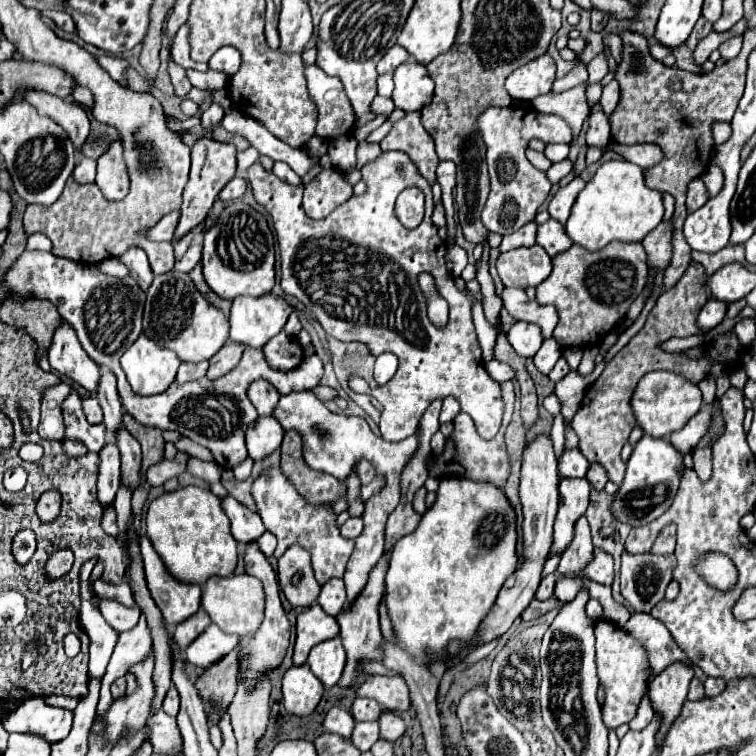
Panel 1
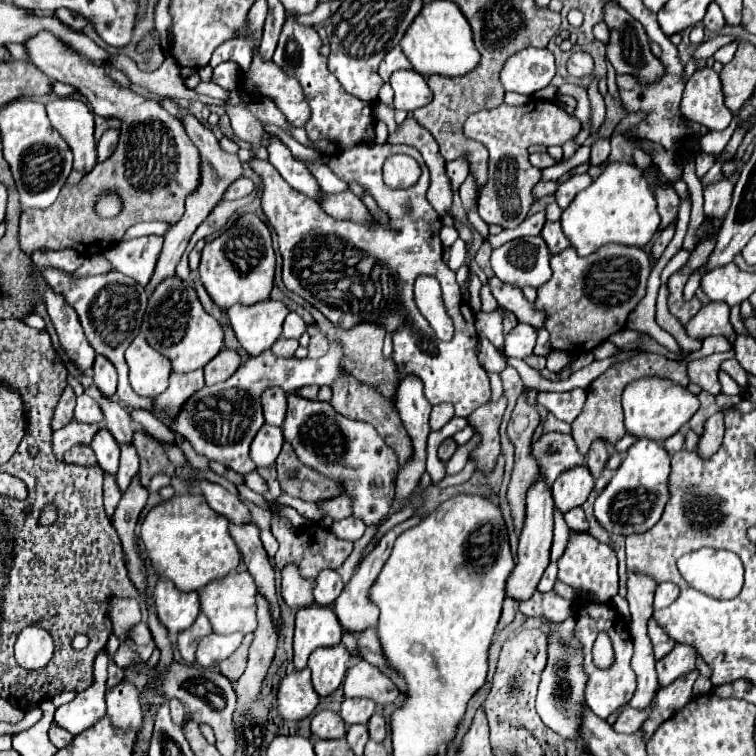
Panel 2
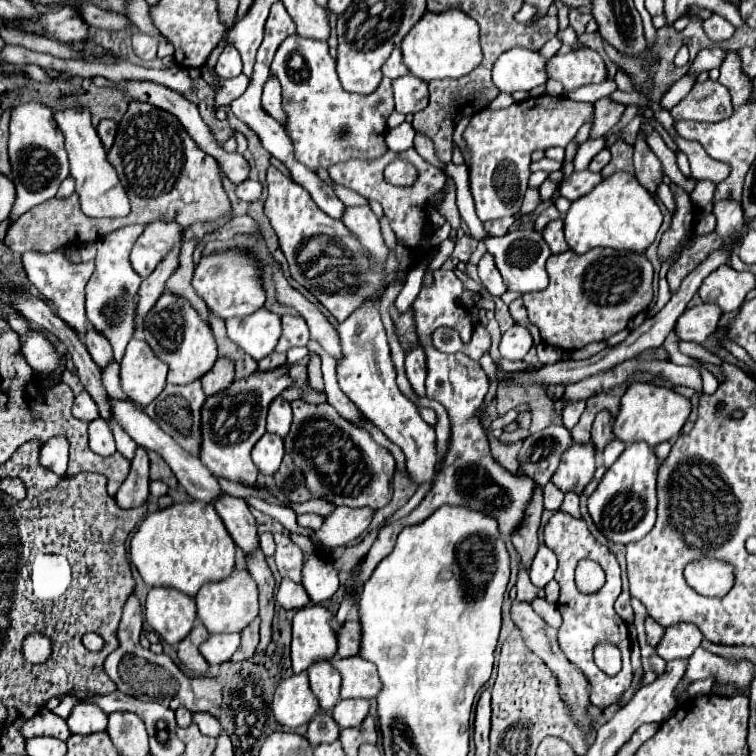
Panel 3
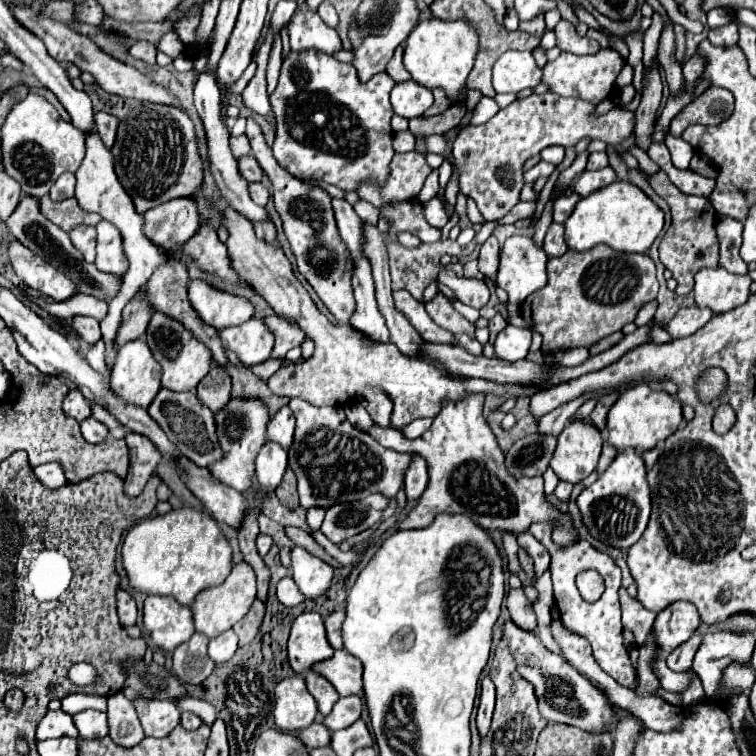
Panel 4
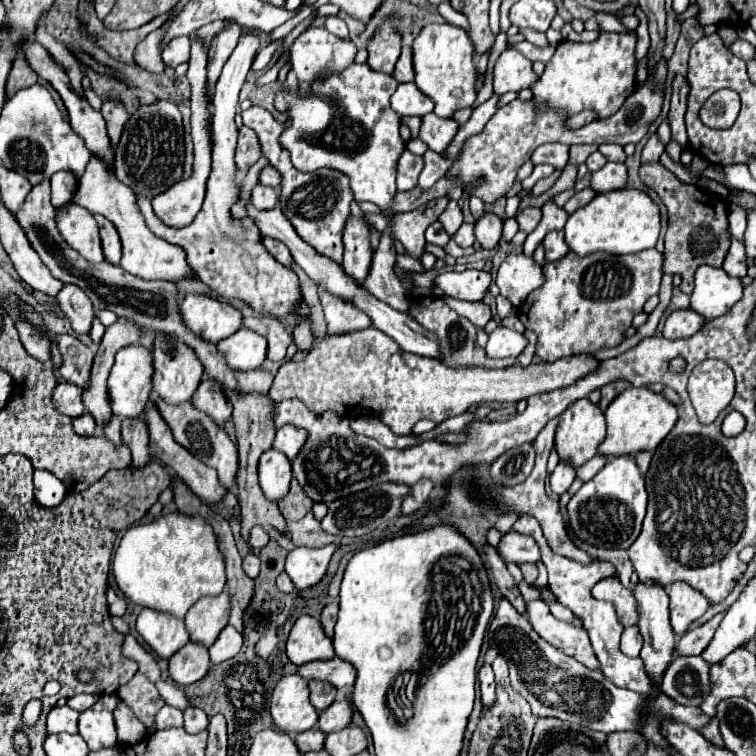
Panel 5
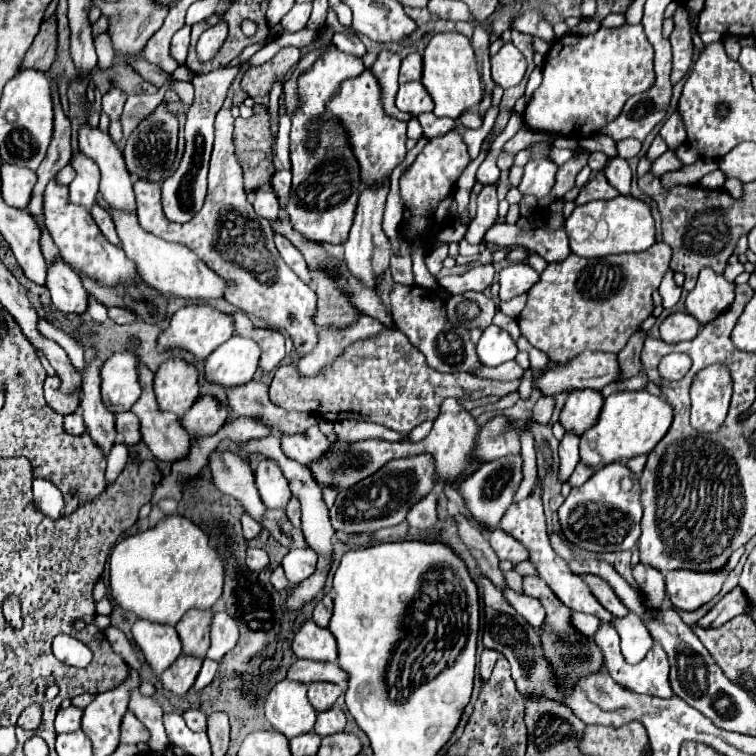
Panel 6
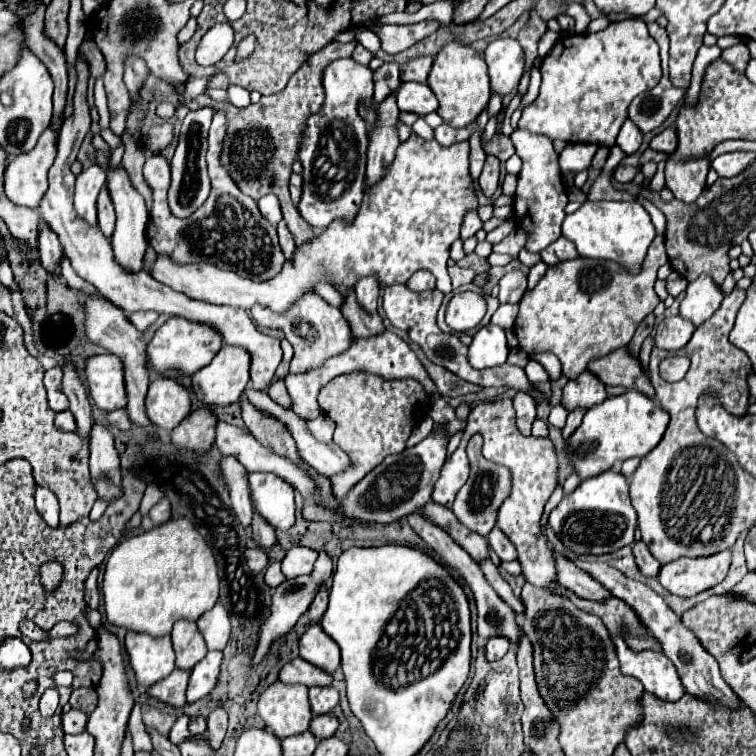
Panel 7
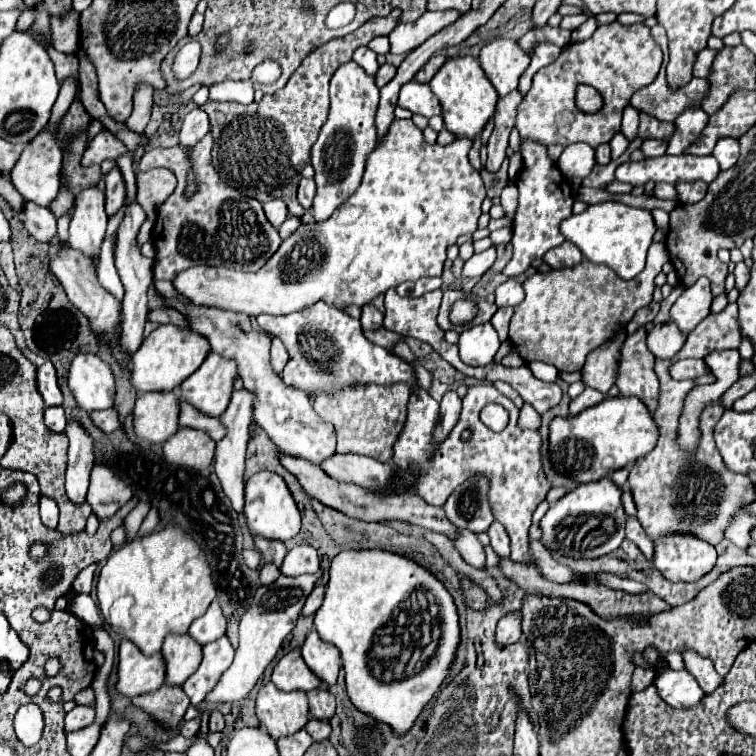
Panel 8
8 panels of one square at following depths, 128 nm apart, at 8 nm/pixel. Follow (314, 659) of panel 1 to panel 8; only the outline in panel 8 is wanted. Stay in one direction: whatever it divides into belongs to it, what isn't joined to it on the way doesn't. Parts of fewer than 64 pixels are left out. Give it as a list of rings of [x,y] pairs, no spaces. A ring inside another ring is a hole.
[[[320,686],[312,692],[308,692],[308,704],[310,704],[310,716],[318,720],[330,720],[336,710],[334,696],[328,692],[326,686]]]

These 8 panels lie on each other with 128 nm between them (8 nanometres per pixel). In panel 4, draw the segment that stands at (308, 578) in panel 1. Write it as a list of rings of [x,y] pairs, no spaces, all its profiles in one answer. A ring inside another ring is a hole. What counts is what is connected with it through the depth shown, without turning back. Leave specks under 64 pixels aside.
[[[286,576],[286,578],[282,578],[278,582],[278,600],[284,606],[290,606],[290,608],[296,606],[296,604],[300,604],[304,600],[304,594],[298,590],[296,582],[290,576]]]

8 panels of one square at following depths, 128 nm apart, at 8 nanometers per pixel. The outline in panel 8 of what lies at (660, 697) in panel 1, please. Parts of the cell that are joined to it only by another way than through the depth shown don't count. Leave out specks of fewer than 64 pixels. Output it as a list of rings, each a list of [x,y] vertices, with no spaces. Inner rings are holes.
[[[664,534],[654,540],[654,566],[672,582],[692,582],[712,570],[716,548],[694,534]]]

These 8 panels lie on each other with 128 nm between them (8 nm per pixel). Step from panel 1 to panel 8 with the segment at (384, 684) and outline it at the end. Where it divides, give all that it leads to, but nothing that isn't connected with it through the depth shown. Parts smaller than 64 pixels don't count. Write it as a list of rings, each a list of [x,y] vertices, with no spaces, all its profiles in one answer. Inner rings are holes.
[[[294,648],[292,652],[284,654],[272,672],[272,682],[282,692],[292,690],[304,690],[310,692],[320,686],[320,680],[308,670],[308,666],[302,662],[300,648]]]

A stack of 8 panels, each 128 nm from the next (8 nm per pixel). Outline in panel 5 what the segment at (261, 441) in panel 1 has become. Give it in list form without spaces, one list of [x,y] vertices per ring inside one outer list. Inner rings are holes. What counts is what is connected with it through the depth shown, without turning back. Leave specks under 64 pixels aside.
[[[274,448],[266,450],[260,456],[258,472],[260,472],[260,486],[264,494],[268,494],[268,498],[278,502],[280,498],[284,498],[284,494],[288,494],[292,480],[292,466],[284,454],[280,454]]]

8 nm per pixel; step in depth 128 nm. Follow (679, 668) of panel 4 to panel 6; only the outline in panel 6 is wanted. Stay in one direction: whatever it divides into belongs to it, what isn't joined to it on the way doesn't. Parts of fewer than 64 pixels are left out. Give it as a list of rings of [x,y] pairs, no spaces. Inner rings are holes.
[[[736,586],[734,590],[724,594],[712,606],[712,610],[706,616],[702,616],[698,622],[700,622],[700,626],[722,626],[724,622],[732,620],[734,616],[746,614],[746,612],[748,612],[748,598],[744,598],[744,590],[740,590],[740,586]]]

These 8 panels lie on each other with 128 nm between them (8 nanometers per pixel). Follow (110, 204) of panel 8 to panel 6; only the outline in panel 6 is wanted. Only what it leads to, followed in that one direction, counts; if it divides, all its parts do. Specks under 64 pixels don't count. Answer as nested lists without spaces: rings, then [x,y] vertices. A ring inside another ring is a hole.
[[[94,204],[94,206],[92,206],[92,218],[96,220],[98,228],[100,228],[102,234],[108,238],[108,242],[120,246],[120,238],[118,238],[118,234],[116,234],[116,226],[114,226],[114,222],[112,222],[112,216],[110,216],[100,204]]]

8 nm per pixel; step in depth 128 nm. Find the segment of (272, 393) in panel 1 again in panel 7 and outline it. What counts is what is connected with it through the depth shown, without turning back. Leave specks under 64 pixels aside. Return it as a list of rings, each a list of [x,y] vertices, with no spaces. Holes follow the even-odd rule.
[[[246,388],[244,390],[246,400],[254,402],[256,408],[268,410],[272,412],[278,420],[286,422],[286,426],[290,428],[296,444],[298,444],[298,452],[300,456],[318,472],[324,476],[334,476],[344,472],[348,466],[352,466],[352,460],[348,460],[348,454],[344,454],[334,442],[330,444],[322,444],[318,440],[314,440],[314,436],[304,428],[304,422],[300,422],[300,418],[294,412],[282,410],[278,404],[274,404],[270,400],[268,394],[262,394],[258,390]]]

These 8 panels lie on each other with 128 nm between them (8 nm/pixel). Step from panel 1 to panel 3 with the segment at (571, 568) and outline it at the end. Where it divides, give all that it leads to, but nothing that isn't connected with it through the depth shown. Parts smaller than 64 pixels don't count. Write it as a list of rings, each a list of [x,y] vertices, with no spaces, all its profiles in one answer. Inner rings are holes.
[[[572,492],[564,494],[564,502],[562,502],[560,510],[568,512],[568,514],[572,514],[572,516],[576,516],[576,518],[580,518],[580,508],[578,508],[578,494],[572,494]]]

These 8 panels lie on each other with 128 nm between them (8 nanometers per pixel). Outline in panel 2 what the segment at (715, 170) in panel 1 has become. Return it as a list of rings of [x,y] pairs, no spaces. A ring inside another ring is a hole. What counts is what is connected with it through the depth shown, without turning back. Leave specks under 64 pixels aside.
[[[722,178],[716,184],[706,186],[704,188],[704,214],[724,220],[724,214],[728,214],[728,206],[732,204],[732,190],[734,186],[726,178]]]

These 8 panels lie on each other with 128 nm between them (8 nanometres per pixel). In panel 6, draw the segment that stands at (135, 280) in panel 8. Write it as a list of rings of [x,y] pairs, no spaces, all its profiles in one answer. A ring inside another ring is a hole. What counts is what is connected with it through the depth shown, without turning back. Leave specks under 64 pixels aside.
[[[88,124],[80,128],[80,152],[92,158],[100,172],[100,194],[114,208],[136,214],[136,196],[132,190],[132,174],[124,170],[122,150],[100,128],[92,130]]]

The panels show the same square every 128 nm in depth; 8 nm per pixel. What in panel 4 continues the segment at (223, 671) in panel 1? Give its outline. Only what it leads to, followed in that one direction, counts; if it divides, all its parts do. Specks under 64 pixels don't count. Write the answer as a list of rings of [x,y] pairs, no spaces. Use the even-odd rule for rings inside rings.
[[[256,598],[252,602],[246,618],[236,622],[236,626],[232,628],[240,638],[240,646],[246,646],[246,644],[250,644],[254,640],[254,636],[258,634],[262,618],[264,618],[264,604],[260,604],[260,598]]]

